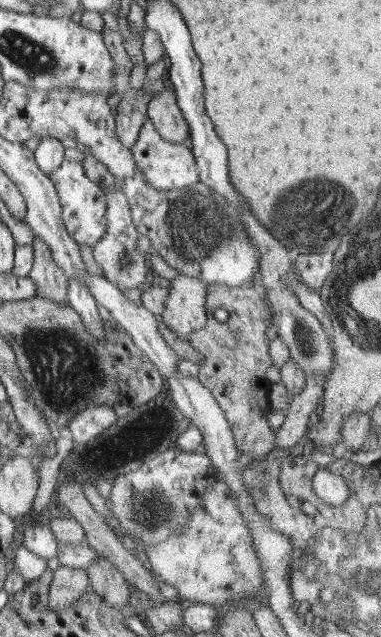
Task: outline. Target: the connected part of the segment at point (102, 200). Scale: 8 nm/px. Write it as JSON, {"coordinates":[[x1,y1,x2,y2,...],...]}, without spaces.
{"coordinates":[[67,143,64,149,64,159,56,171,50,173,49,179,55,187,58,203,62,208,62,219,66,231,80,244,85,244,86,250,92,248,97,241,107,234,107,199,99,185,93,184,86,176,82,167,85,159,83,152,72,143]]}

